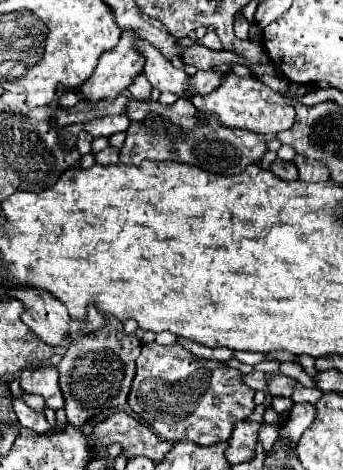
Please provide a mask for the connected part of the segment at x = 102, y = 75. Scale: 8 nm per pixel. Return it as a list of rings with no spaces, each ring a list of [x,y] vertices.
[[[122,32],[118,46],[100,56],[92,78],[88,78],[84,86],[80,86],[80,94],[86,102],[96,104],[108,98],[116,98],[132,84],[138,74],[142,74],[144,58],[136,54],[132,46],[134,40],[136,34]]]

